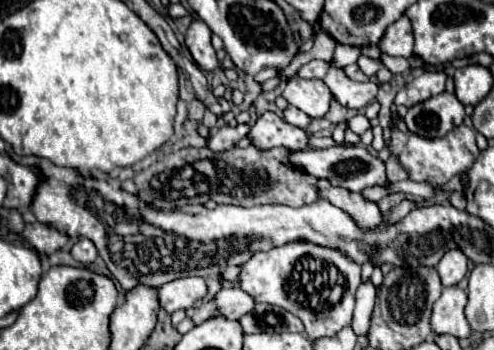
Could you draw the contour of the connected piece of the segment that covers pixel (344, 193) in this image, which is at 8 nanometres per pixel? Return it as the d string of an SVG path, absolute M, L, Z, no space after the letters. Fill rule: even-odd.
M318 179L316 181L316 191L320 199L330 201L334 207L340 207L344 213L348 213L360 229L374 229L384 223L386 215L378 207L378 203L368 201L362 193L332 185L328 179Z

